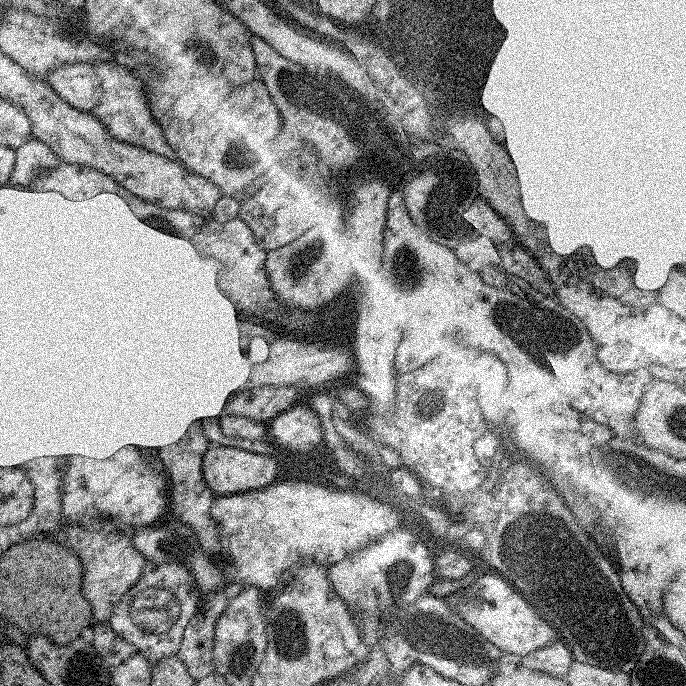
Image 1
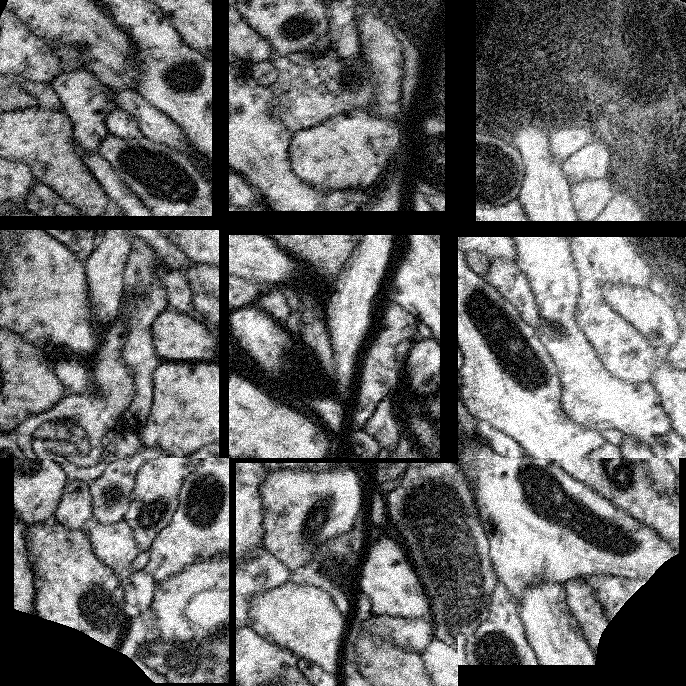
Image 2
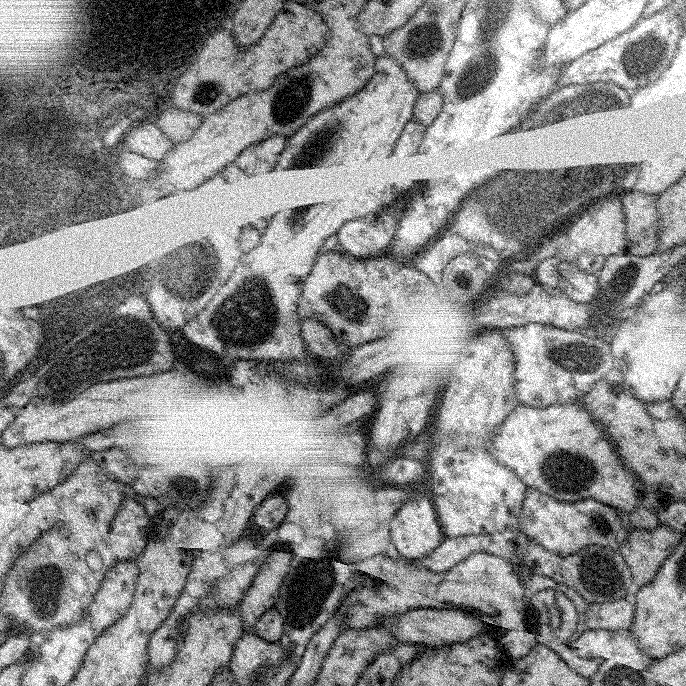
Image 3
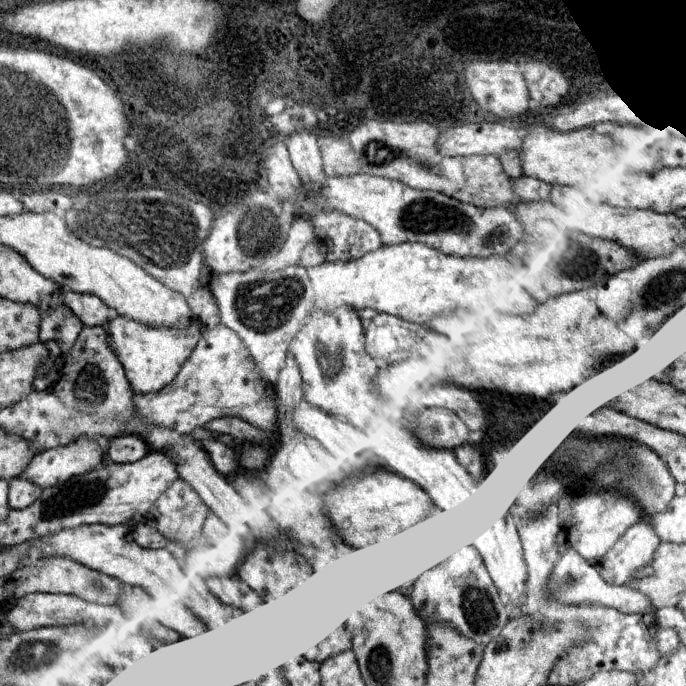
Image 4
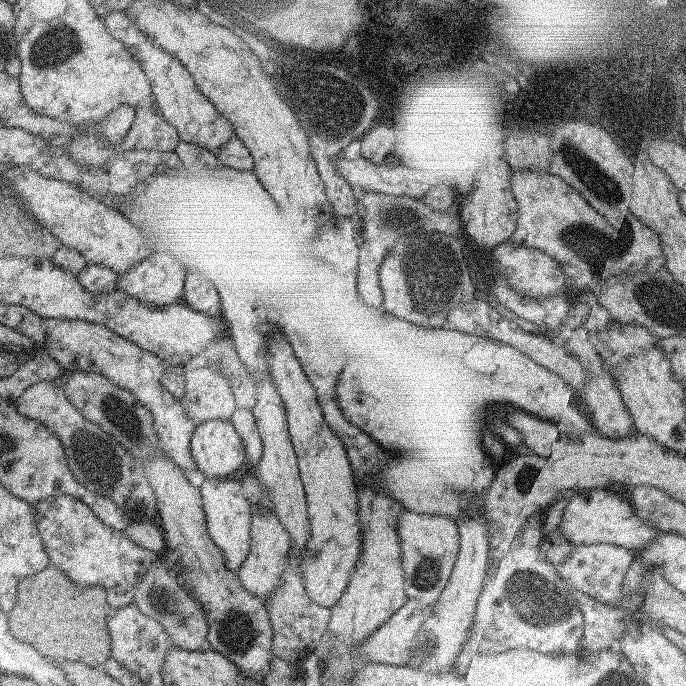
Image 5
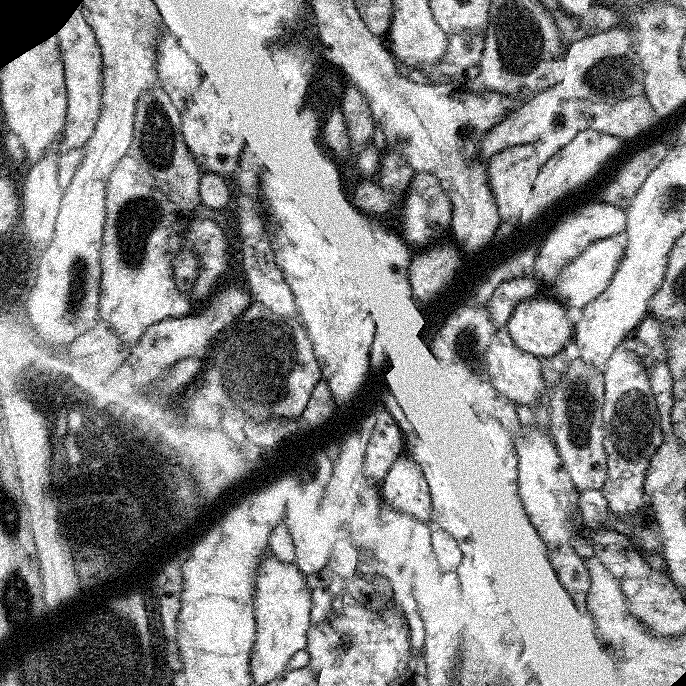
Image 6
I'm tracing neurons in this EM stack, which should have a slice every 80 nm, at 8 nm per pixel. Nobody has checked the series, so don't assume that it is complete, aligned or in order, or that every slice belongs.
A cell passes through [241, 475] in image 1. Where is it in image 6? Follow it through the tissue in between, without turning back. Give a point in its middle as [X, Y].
[541, 328]

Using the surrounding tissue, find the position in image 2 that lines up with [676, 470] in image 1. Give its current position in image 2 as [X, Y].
[591, 510]

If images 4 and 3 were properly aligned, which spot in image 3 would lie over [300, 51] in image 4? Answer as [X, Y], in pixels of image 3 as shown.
[87, 92]

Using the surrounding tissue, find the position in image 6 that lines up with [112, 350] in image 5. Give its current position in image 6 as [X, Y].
[536, 473]

